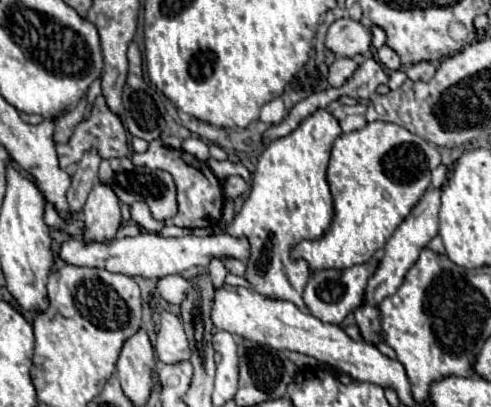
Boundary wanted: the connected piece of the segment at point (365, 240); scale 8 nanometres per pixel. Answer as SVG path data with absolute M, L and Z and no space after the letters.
M367 123L363 129L339 135L327 165L327 183L333 197L333 221L321 239L299 241L291 259L305 259L313 271L349 269L369 263L397 225L409 217L431 185L431 171L441 165L435 145L393 123Z

